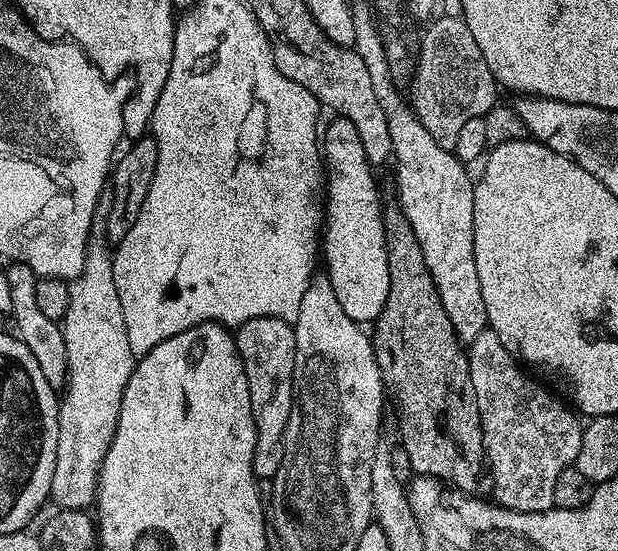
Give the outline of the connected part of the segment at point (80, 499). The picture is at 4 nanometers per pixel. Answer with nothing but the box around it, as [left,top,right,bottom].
[50,229,136,511]

